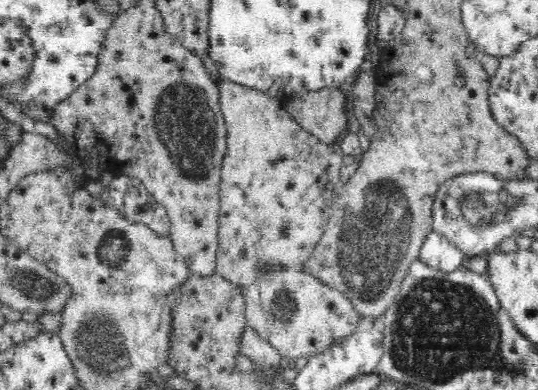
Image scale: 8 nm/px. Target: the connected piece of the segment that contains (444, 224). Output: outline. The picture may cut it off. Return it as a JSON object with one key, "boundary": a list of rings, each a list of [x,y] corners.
{"boundary":[[[457,175],[441,184],[431,206],[432,229],[454,242],[466,259],[497,249],[497,245],[501,243],[501,221],[497,219],[485,225],[467,221],[463,215],[463,205],[465,205],[463,201],[465,201],[465,191],[461,185],[461,176]]]}

